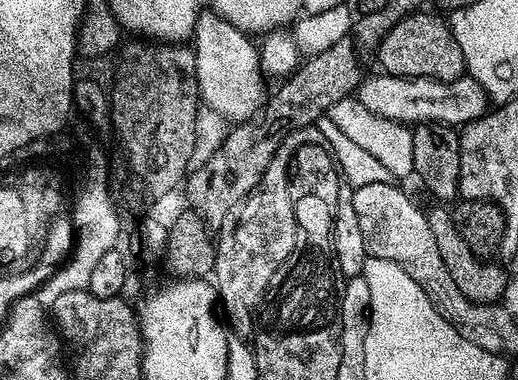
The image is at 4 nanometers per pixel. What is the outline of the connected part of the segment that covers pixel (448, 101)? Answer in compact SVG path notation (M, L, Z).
M382 71L376 73L376 77L367 75L360 81L357 88L357 100L366 109L373 111L373 115L381 115L390 121L400 123L440 121L446 125L462 127L470 121L476 121L478 117L484 117L489 112L489 98L486 91L481 87L481 83L477 83L469 76L464 75L452 81L438 81L432 77L398 77Z

